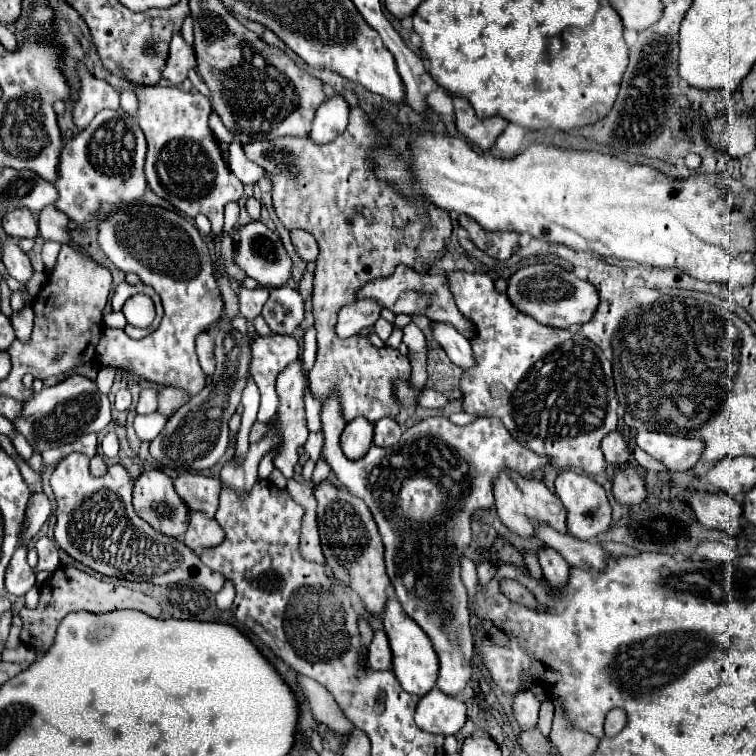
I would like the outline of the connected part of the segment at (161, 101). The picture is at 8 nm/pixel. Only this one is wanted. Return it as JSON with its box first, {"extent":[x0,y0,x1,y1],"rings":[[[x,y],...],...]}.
{"extent":[137,87,243,235],"rings":[[[137,87],[137,99],[139,99],[139,115],[137,123],[141,125],[145,137],[147,137],[147,183],[151,191],[165,201],[169,201],[177,211],[181,211],[187,217],[195,217],[197,213],[203,213],[213,221],[213,233],[219,235],[223,229],[223,207],[229,201],[239,201],[243,195],[243,183],[227,169],[225,161],[221,159],[219,145],[211,129],[207,127],[207,117],[211,113],[209,101],[201,93],[185,93],[177,87]]]}

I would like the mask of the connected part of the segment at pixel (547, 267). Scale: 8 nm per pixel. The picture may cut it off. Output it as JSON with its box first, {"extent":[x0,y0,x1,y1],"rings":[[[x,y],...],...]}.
{"extent":[507,263,599,327],"rings":[[[539,263],[513,273],[509,277],[507,297],[521,313],[535,317],[535,321],[549,327],[573,327],[587,323],[599,303],[597,289],[591,283],[577,279],[571,271],[565,271],[553,263]]]}

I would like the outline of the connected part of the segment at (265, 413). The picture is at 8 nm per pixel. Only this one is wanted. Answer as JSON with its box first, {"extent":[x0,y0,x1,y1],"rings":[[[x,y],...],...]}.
{"extent":[251,335,299,419],"rings":[[[287,335],[275,337],[257,337],[253,343],[253,361],[251,375],[261,391],[259,419],[271,419],[277,411],[277,393],[275,377],[277,373],[295,361],[299,355],[299,345]]]}

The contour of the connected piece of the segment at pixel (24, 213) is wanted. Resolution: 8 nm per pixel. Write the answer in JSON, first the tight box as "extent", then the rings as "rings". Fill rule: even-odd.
{"extent":[1,209,39,239],"rings":[[[13,209],[9,211],[3,219],[1,219],[3,231],[9,237],[15,239],[23,239],[23,237],[37,237],[39,235],[39,227],[37,227],[37,219],[33,217],[33,213],[29,209]]]}

